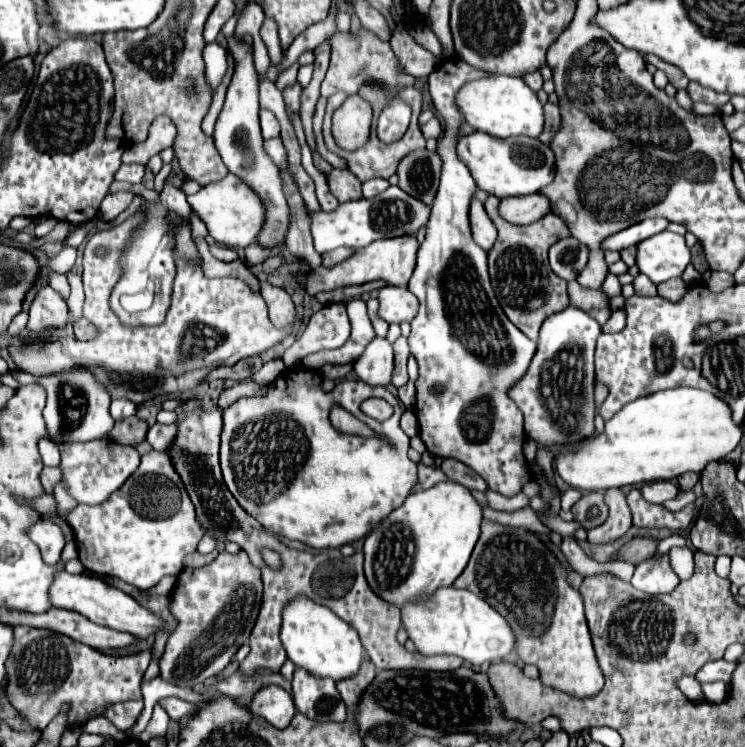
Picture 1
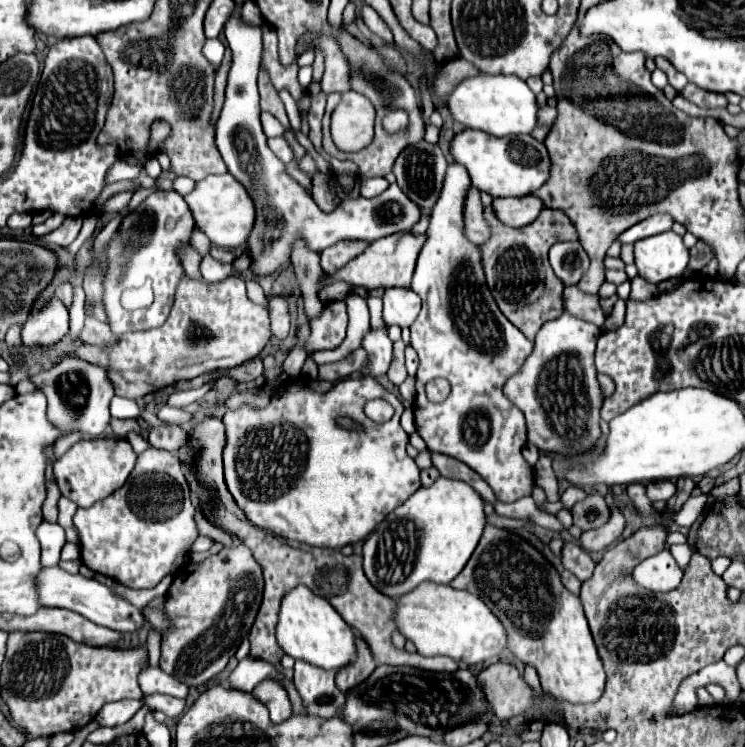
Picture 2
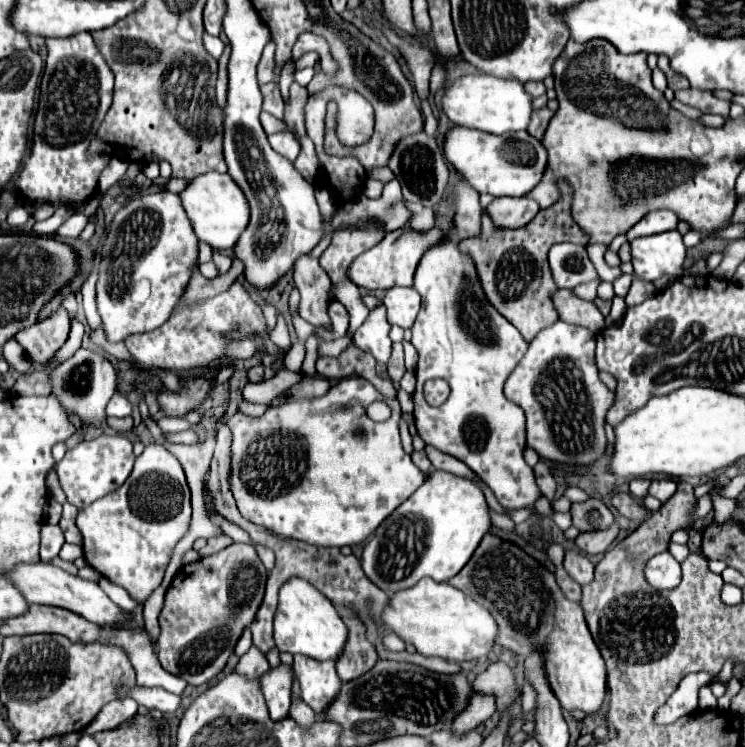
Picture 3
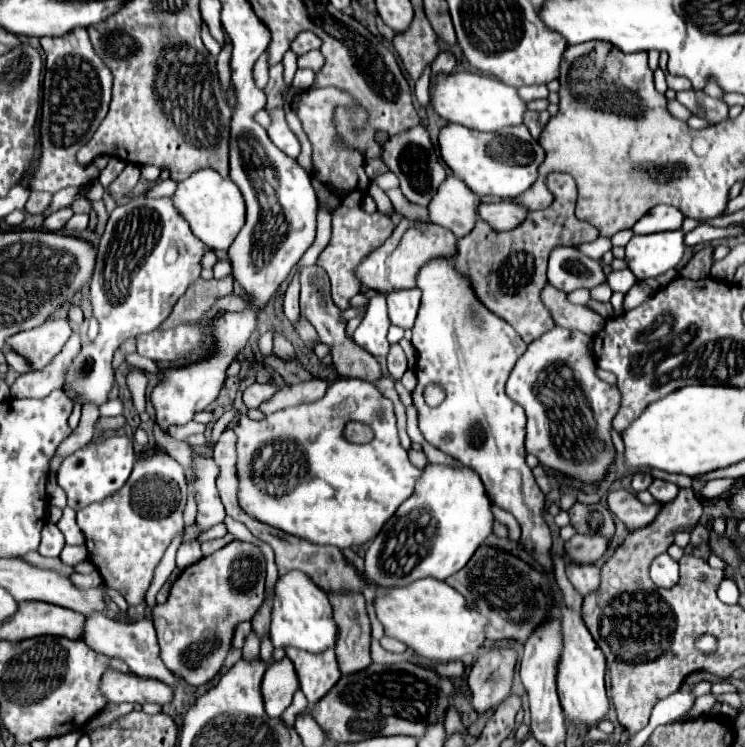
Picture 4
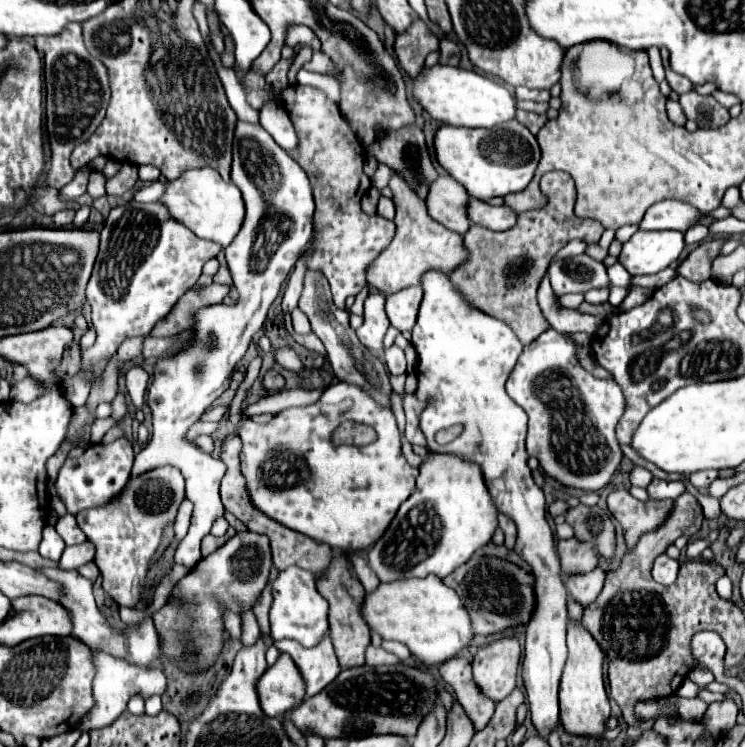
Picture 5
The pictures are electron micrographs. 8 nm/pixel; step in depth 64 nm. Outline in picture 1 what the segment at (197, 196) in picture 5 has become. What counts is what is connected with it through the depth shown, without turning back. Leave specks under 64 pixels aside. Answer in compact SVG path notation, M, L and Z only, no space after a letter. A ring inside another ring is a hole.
M228 174L224 180L216 184L204 186L198 194L188 196L188 202L192 210L204 220L210 236L220 244L232 248L246 248L258 240L258 234L264 228L266 204L262 204L262 198L234 174Z

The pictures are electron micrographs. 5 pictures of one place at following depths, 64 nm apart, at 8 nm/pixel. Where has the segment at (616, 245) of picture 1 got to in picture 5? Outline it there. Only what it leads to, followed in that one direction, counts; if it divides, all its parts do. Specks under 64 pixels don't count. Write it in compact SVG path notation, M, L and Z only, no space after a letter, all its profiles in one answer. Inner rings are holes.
M662 200L646 210L640 230L680 230L686 232L702 214L694 210L690 204L678 200Z

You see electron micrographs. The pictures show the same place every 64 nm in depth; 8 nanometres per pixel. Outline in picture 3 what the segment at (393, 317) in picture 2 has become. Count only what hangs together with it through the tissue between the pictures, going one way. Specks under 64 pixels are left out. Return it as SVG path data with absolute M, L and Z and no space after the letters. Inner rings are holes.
M390 288L384 296L386 318L390 324L410 328L420 310L420 294L414 288Z

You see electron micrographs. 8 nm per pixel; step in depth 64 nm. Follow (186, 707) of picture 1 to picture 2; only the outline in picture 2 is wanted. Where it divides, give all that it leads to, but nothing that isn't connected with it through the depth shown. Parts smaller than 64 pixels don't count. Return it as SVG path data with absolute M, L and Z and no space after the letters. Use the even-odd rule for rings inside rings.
M166 694L148 696L148 698L144 698L144 702L146 702L152 710L164 712L168 718L180 718L180 716L184 714L184 710L186 710L186 700L172 698L172 696L166 696Z

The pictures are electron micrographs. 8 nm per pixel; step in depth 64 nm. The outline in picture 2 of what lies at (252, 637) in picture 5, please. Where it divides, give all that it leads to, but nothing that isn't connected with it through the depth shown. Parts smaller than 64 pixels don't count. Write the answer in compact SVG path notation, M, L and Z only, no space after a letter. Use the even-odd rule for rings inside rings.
M244 658L242 662L238 662L238 666L234 668L234 672L230 674L228 678L228 686L234 688L234 690L242 690L242 692L252 692L256 688L256 684L264 682L264 680L280 680L292 700L292 706L294 706L294 714L306 714L302 710L302 702L298 698L298 692L292 684L292 680L276 670L270 662L264 662L264 660L252 660L252 658Z

